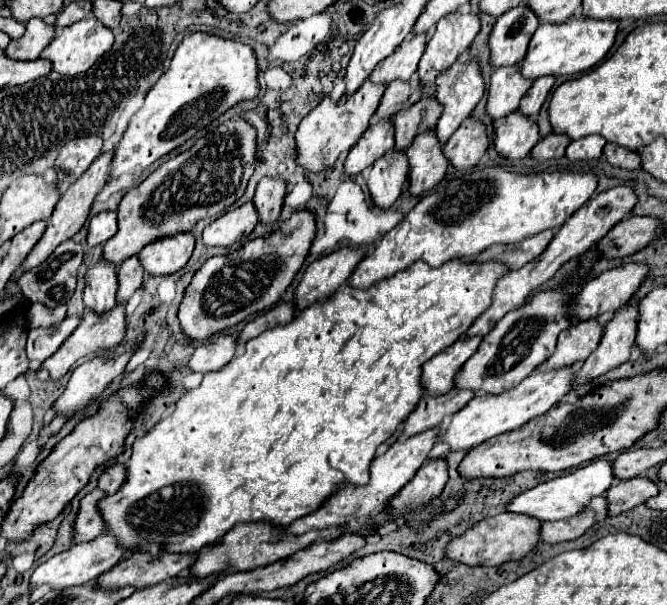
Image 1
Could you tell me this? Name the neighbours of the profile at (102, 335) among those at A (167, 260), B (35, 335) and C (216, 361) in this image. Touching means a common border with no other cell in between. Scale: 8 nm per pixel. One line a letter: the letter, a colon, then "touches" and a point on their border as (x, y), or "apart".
A: apart
B: touches (61, 343)
C: apart

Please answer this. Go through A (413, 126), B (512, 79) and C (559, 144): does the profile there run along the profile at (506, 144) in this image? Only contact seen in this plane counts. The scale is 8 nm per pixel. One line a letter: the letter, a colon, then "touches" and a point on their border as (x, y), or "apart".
A: apart
B: touches (505, 115)
C: touches (535, 145)

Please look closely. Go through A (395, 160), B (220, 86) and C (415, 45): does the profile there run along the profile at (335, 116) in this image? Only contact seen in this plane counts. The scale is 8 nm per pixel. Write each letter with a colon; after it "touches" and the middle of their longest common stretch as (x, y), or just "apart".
A: apart
B: apart
C: touches (375, 83)

